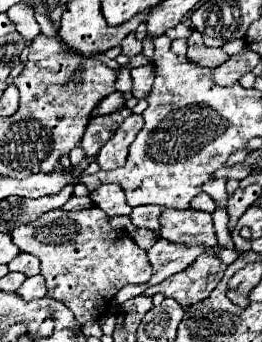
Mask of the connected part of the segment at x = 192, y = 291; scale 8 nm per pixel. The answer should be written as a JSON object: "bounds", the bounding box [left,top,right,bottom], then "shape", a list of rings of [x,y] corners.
{"bounds":[145,251,227,307],"shape":[[[205,251],[193,261],[191,267],[173,275],[171,279],[165,279],[159,285],[149,287],[145,295],[163,293],[165,297],[173,297],[181,305],[189,307],[211,295],[215,285],[223,279],[225,269],[227,265],[221,263],[217,251]]]}

